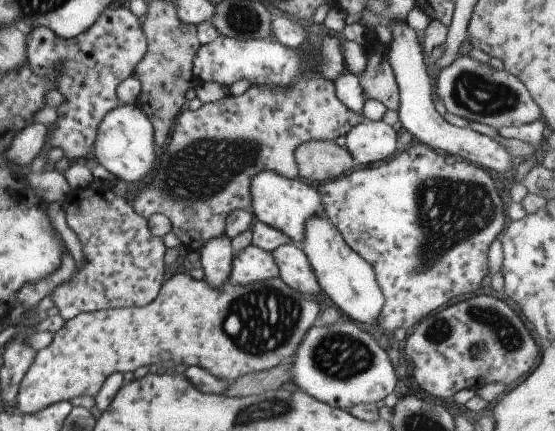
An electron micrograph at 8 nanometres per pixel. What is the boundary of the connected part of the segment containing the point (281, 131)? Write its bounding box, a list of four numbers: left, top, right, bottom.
[131,74,365,250]

